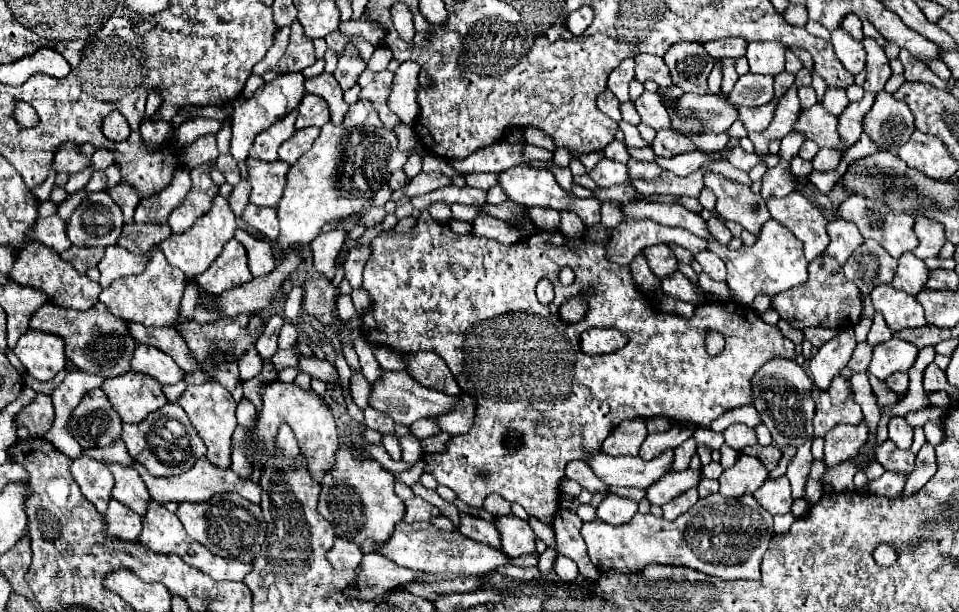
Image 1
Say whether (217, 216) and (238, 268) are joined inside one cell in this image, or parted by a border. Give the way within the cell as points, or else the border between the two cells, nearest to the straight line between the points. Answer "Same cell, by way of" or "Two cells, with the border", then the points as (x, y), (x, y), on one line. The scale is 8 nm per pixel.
Two cells, with the border (195, 278), (210, 267), (220, 256), (226, 243), (234, 238)

